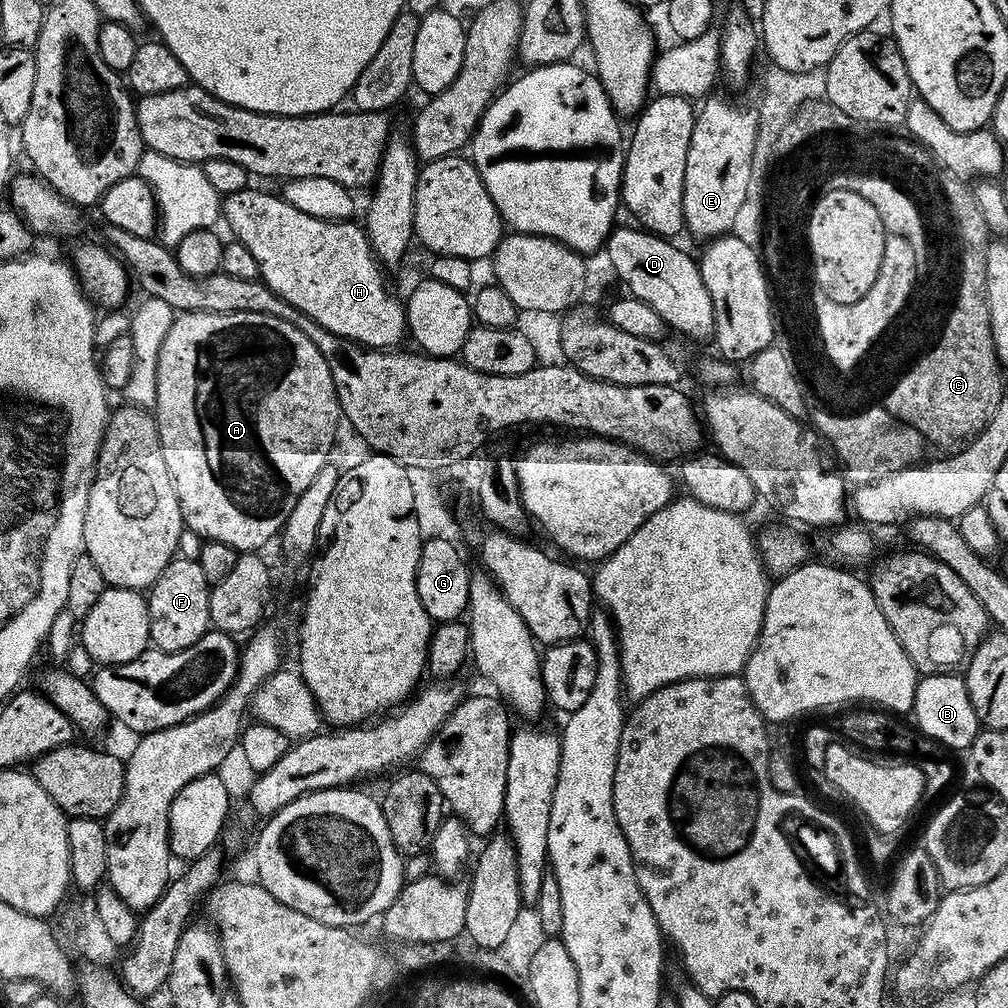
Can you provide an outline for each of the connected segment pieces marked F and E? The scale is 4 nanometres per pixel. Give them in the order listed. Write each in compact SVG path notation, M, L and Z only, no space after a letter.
M174 558L147 589L148 639L164 652L177 652L194 646L210 631L210 585L202 574L199 560Z
M709 95L696 113L694 134L686 154L686 178L682 194L685 229L701 236L704 242L732 231L734 217L746 199L756 134L755 111L747 112L714 95Z

